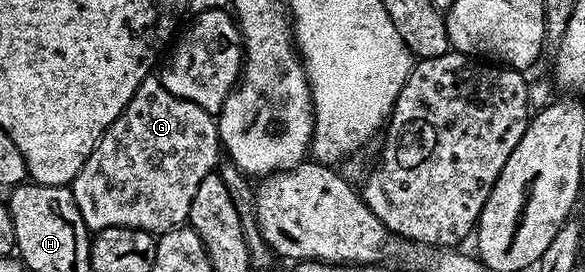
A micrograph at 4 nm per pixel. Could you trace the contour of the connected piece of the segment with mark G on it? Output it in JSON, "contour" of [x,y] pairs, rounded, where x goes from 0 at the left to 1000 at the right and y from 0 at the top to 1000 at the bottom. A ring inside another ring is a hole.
{"contour":[[[256,272],[241,301],[236,331],[229,331],[222,375],[209,404],[209,419],[202,419],[197,449],[178,482],[176,507],[164,526],[161,551],[147,581],[140,625],[133,625],[133,640],[125,654],[120,688],[126,713],[126,743],[133,757],[133,787],[140,787],[140,816],[147,816],[150,849],[157,860],[173,853],[178,838],[234,838],[244,853],[262,860],[284,853],[291,838],[306,838],[320,813],[325,787],[325,743],[332,743],[332,713],[338,699],[338,669],[345,669],[345,654],[352,654],[364,632],[378,574],[379,533],[371,430],[328,371],[299,357],[289,331],[284,331],[284,316],[279,313],[272,287]]]}

